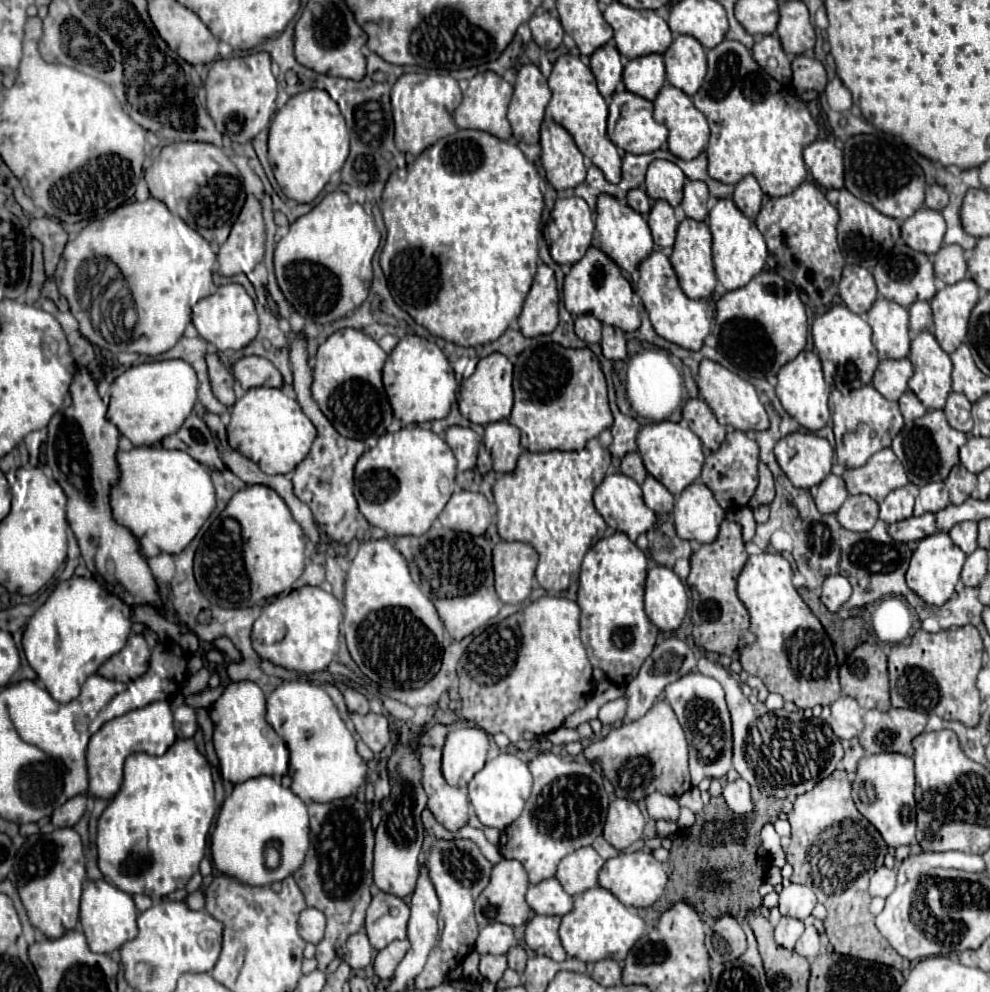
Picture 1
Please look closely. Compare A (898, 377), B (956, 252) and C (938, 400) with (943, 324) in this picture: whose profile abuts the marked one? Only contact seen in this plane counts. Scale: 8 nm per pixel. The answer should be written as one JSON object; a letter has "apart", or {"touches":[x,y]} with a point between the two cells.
{"A":"apart","B":{"touches":[959,280]},"C":{"touches":[939,344]}}

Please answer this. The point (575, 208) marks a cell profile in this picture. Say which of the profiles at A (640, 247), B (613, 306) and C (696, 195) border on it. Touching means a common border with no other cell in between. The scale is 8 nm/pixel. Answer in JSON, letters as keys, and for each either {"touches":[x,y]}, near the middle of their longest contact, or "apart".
{"A":{"touches":[594,226]},"B":{"touches":[585,252]},"C":"apart"}

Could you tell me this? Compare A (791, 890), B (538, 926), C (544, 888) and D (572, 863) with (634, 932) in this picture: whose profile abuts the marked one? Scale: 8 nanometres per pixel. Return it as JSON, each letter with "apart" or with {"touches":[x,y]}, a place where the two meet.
{"A":"apart","B":{"touches":[560,939]},"C":{"touches":[571,910]},"D":{"touches":[584,891]}}

